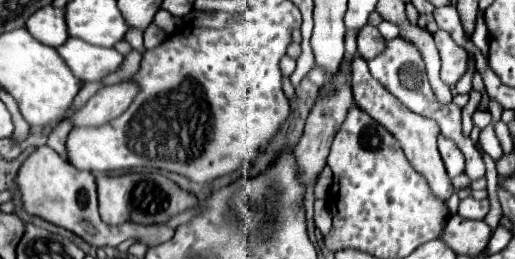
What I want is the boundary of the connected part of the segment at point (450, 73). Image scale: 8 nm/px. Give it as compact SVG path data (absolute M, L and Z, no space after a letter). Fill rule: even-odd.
M438 30L434 34L434 42L440 50L440 60L442 60L442 68L440 68L440 78L448 84L454 86L464 70L466 70L466 62L468 62L468 52L464 48L460 48L458 44L454 44L454 40L450 38L448 32Z

